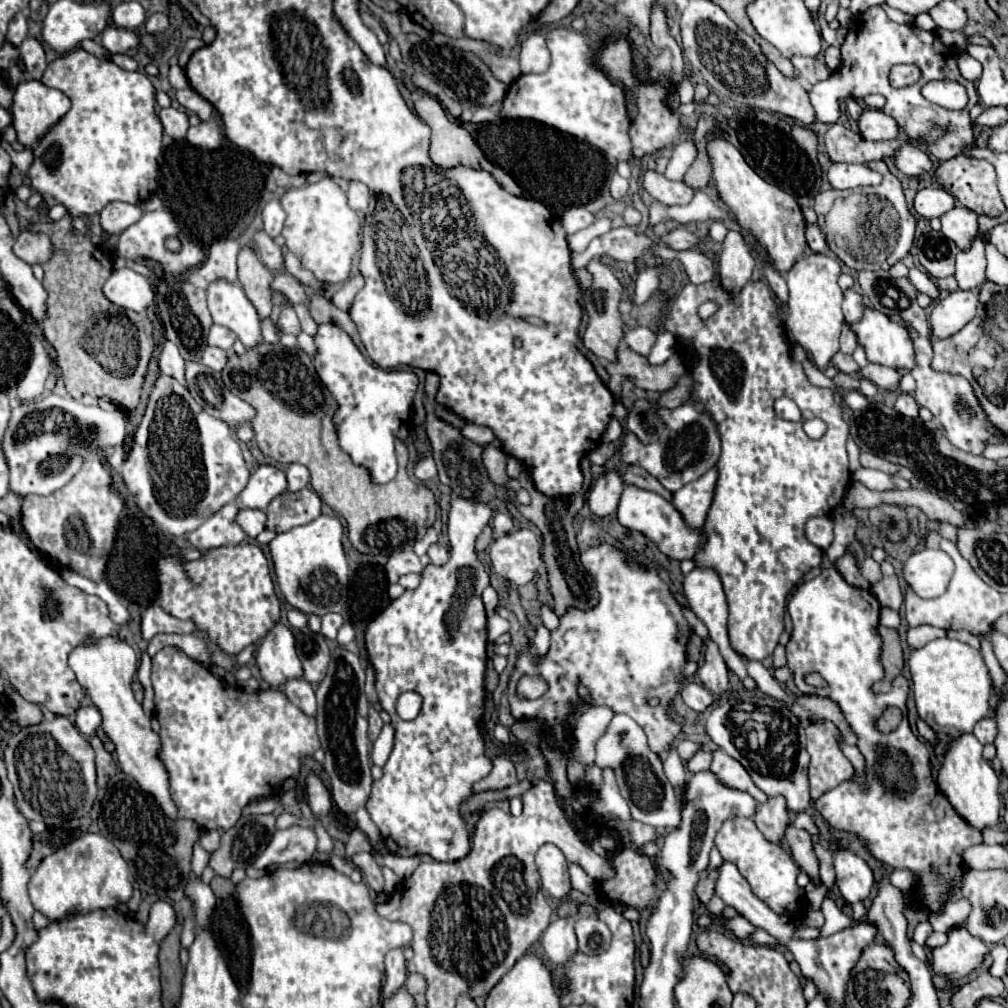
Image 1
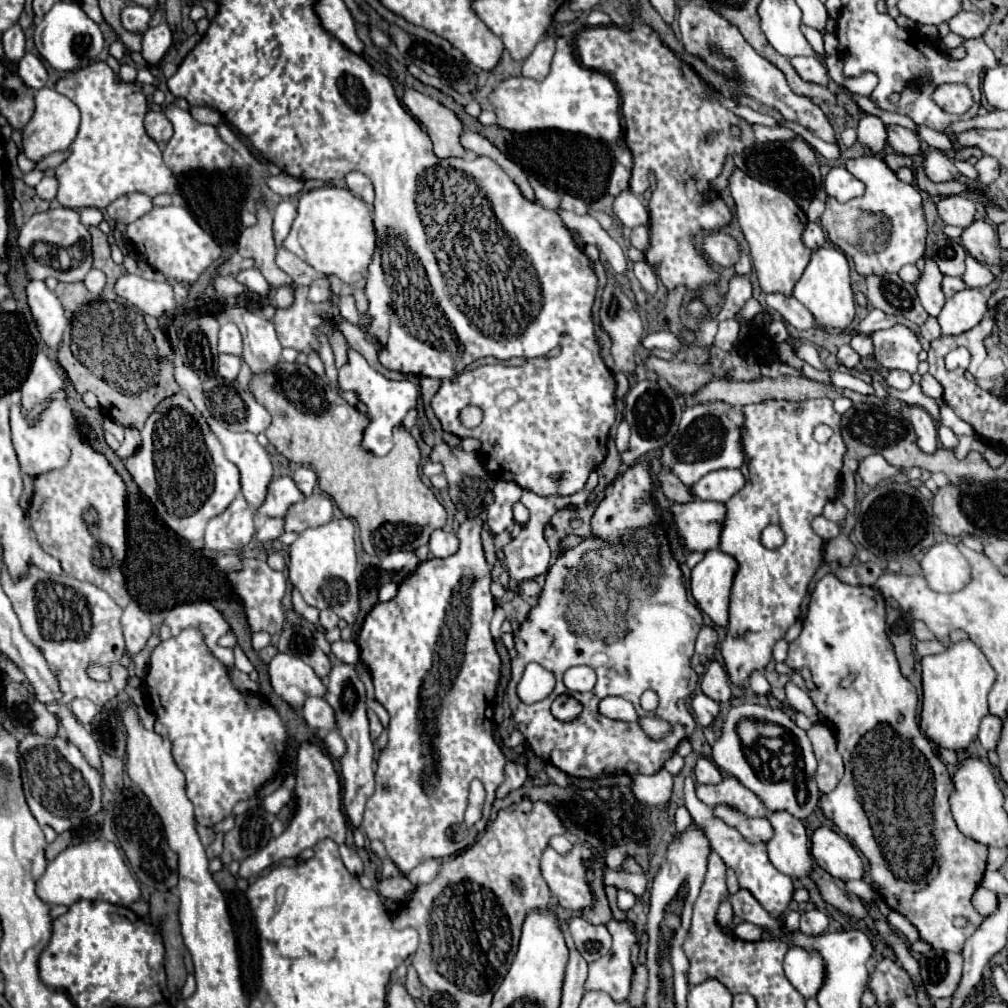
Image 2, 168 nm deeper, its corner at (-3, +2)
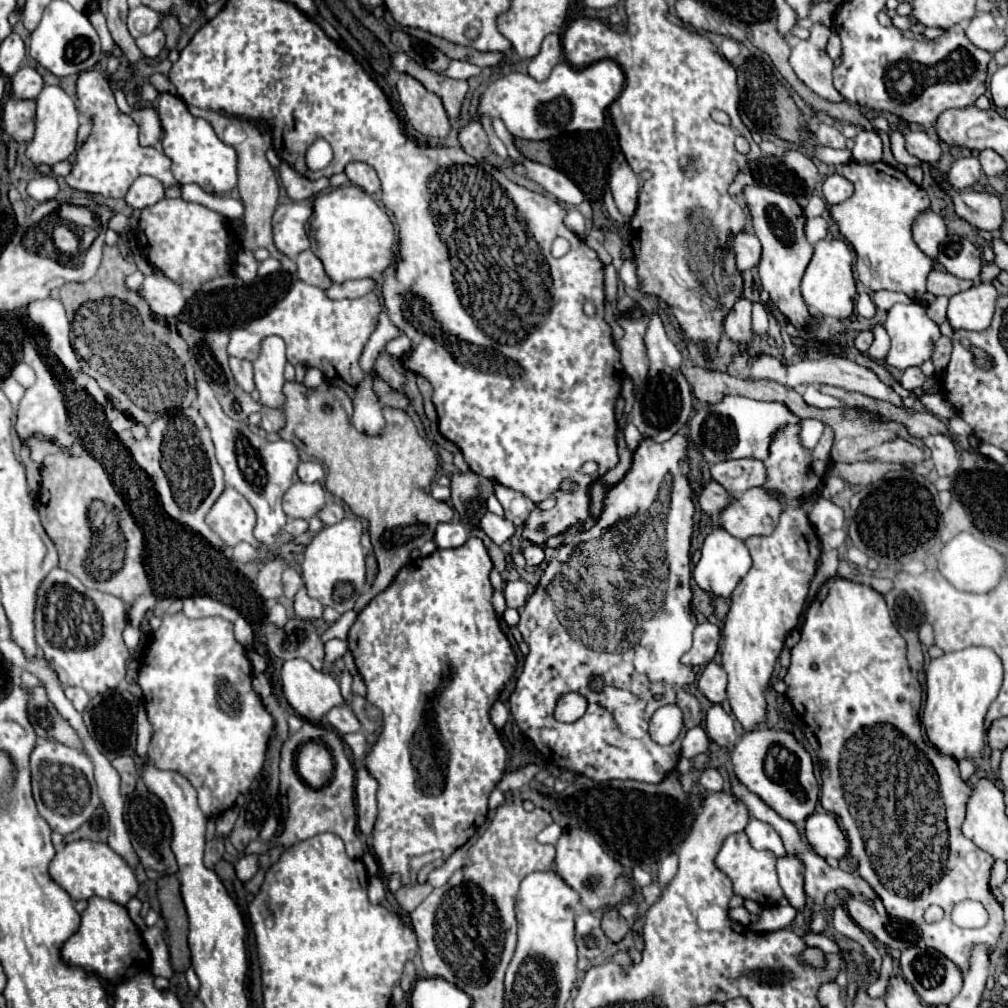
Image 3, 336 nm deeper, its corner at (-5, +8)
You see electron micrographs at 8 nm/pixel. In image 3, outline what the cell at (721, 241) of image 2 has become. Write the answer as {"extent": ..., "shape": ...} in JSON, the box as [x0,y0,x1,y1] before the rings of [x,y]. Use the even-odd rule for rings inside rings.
{"extent":[731,231,761,271],"shape":[[[741,231],[741,233],[733,235],[733,239],[731,239],[731,251],[735,253],[737,269],[739,271],[747,271],[747,269],[751,269],[751,267],[755,267],[759,263],[761,243],[759,243],[757,235]]]}

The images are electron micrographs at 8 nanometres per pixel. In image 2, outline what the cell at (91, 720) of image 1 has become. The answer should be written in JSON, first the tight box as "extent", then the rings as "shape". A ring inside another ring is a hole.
{"extent":[71,699,97,725],"shape":[[[75,699],[75,701],[71,701],[71,709],[73,709],[75,717],[83,725],[89,725],[93,721],[93,717],[97,715],[97,707],[89,699]]]}

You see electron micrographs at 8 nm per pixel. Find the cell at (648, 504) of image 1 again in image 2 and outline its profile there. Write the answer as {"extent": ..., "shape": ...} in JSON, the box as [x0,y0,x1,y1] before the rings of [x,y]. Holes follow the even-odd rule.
{"extent":[671,499,727,553],"shape":[[[695,499],[685,505],[673,503],[671,511],[675,515],[683,547],[703,553],[719,547],[719,537],[727,513],[725,503]]]}

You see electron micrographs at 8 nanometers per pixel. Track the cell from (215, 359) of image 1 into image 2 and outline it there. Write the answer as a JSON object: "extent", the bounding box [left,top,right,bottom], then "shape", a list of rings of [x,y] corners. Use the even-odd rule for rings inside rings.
{"extent":[219,355,241,381],"shape":[[[219,355],[219,375],[227,381],[235,381],[241,371],[241,361],[239,357],[231,355]]]}

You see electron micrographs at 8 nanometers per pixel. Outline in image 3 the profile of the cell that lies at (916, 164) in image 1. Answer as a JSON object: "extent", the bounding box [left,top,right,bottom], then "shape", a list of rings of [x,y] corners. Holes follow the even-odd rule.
{"extent":[945,157,983,189],"shape":[[[965,157],[965,159],[955,159],[951,163],[951,169],[945,173],[947,175],[947,181],[957,187],[957,189],[965,189],[969,185],[975,185],[981,177],[983,177],[983,171],[981,171],[981,165],[979,165],[979,159],[975,157]]]}

